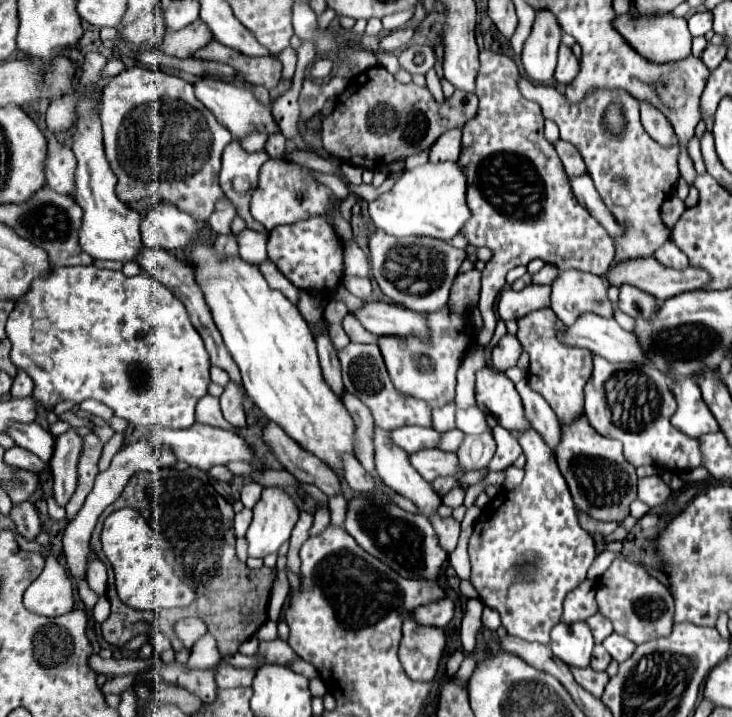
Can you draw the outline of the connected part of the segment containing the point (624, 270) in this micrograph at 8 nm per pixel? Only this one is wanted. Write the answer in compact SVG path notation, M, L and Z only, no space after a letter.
M649 256L649 258L637 258L633 262L621 262L621 264L613 266L607 272L607 280L613 286L621 286L621 284L637 286L643 292L655 296L659 302L663 302L669 296L689 292L689 290L697 290L697 288L705 288L709 284L709 274L705 270L697 268L697 266L687 266L685 270L673 270L673 268L667 268L667 266L661 266L661 262L657 262L653 256Z

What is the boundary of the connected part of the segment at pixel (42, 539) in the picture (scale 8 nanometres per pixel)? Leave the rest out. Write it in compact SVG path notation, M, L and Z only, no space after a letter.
M40 533L35 542L44 545L49 552L45 568L39 578L25 590L23 604L27 610L39 616L61 616L73 610L73 586L65 568L55 560L47 533Z

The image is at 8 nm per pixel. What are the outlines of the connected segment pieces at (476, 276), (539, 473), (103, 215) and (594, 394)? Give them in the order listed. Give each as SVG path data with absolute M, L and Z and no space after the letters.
M475 268L455 278L449 304L437 314L429 314L431 340L433 340L431 346L425 346L415 338L395 338L395 336L379 338L379 348L397 392L419 398L427 402L429 408L441 408L455 400L455 372L463 360L469 342L473 340L471 338L473 330L469 324L469 306L479 300L479 288L481 288L481 272Z
M527 430L519 436L519 444L527 456L523 482L515 490L501 490L481 510L479 522L473 524L473 534L469 538L471 582L485 606L495 608L501 614L501 622L509 634L527 642L549 644L549 632L561 618L565 594L585 580L587 570L595 560L595 540L577 522L577 508L573 506L565 478L561 478L555 456L549 446L545 446L541 434Z
M93 100L79 102L79 118L75 122L77 130L73 134L73 152L77 158L77 172L75 172L75 198L77 204L83 208L83 224L79 230L79 244L81 248L97 260L119 260L131 262L137 260L141 254L143 242L139 234L141 214L131 208L129 204L121 202L115 194L117 176L113 174L105 152L103 152L103 134L99 112L95 110Z
M593 356L593 374L585 386L585 416L601 436L615 438L623 444L623 454L635 468L651 464L663 470L685 472L701 466L697 440L673 428L669 422L675 408L677 404L669 390L669 378L653 364L613 364L601 356Z

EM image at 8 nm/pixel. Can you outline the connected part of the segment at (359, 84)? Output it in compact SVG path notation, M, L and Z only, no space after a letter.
M373 66L359 76L355 76L343 94L337 98L335 110L331 116L323 118L321 122L321 140L323 140L323 150L327 154L337 154L347 164L361 166L361 168L381 168L381 166L391 166L393 162L419 154L427 148L431 148L441 134L453 128L463 128L465 122L475 118L477 114L477 96L467 94L461 90L455 90L454 94L439 104L427 86L417 86L417 84L399 84L395 78L383 68L383 66Z

